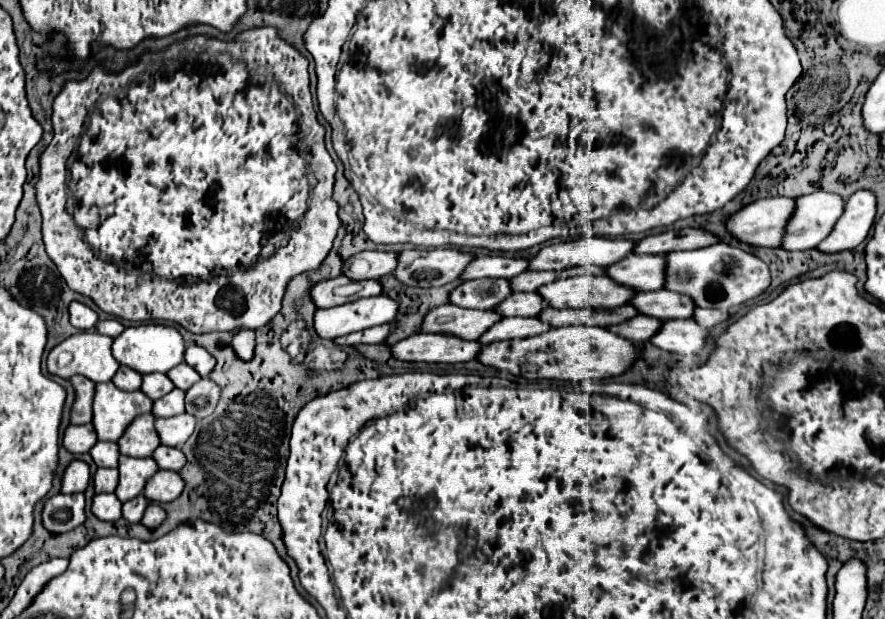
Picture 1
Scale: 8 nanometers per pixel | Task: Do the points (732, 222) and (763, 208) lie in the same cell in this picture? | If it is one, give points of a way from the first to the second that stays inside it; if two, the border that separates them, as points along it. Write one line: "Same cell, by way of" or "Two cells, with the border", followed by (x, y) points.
Same cell, by way of (747, 219)

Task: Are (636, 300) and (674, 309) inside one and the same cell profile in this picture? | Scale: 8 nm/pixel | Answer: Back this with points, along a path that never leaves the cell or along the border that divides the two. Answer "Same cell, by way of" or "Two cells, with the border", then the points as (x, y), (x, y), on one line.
Same cell, by way of (663, 300)

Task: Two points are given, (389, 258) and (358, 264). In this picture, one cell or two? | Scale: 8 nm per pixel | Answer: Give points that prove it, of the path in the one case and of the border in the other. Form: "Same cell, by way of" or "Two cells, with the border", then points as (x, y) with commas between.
Same cell, by way of (368, 274)

